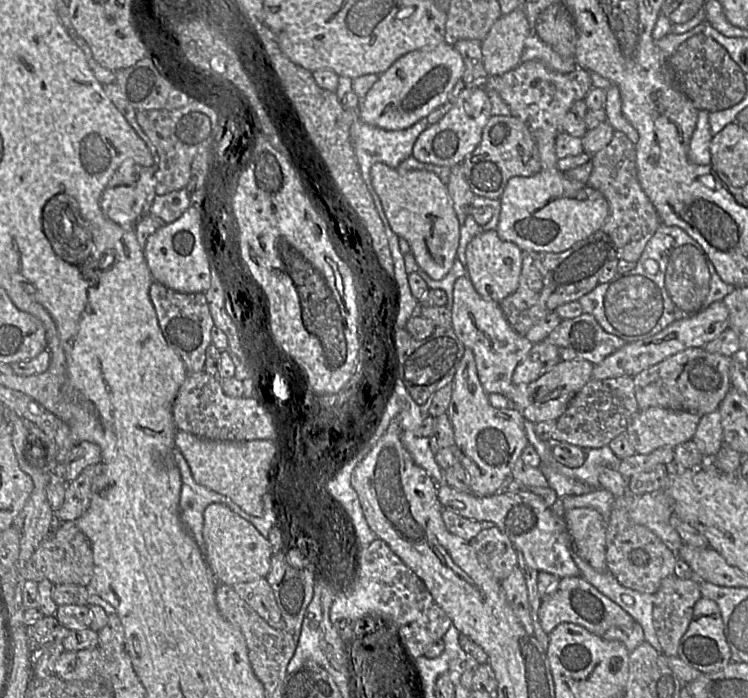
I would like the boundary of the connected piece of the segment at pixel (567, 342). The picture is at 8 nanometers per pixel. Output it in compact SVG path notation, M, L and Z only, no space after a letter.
M588 313L562 320L546 342L557 348L561 361L587 360L593 365L622 348L627 342L607 333Z

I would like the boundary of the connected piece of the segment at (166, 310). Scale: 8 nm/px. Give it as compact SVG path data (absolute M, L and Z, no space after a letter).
M154 282L149 297L157 314L162 334L183 361L187 373L204 371L205 351L211 343L210 332L214 323L204 293L180 293Z

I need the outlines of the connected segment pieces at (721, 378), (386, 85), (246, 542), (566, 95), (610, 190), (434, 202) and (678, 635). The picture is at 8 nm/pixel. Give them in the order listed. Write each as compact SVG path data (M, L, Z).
M689 348L677 353L633 377L638 406L640 410L661 407L700 417L714 412L731 389L731 362L732 357L710 353L704 348Z
M446 42L432 49L409 52L379 75L366 96L359 99L359 118L368 125L387 131L410 128L447 101L463 73L464 62L461 55Z
M210 504L204 511L202 554L218 584L232 586L265 578L270 570L272 547L267 538L247 520L222 504Z
M539 61L521 62L517 67L500 76L491 76L484 89L494 89L508 105L511 116L521 119L529 128L537 145L545 134L560 134L563 121L575 102L584 99L592 88L588 71L577 68L569 73L558 73Z
M615 131L610 143L592 155L591 162L592 171L587 185L598 190L605 197L609 205L609 215L600 229L564 252L522 251L522 269L518 288L499 303L507 322L519 335L525 336L536 323L549 313L554 312L557 307L569 302L578 301L582 296L591 292L600 284L600 273L613 260L637 262L647 243L662 224L654 205L639 183L636 165L636 146L625 133Z
M383 163L371 167L370 179L393 232L406 240L422 271L434 280L442 280L456 259L460 241L460 222L448 186L433 172L398 171Z
M671 574L661 581L660 587L654 595L653 624L662 653L666 657L676 656L680 640L686 633L693 618L694 605L702 598L700 581L695 577L693 579L682 579Z

